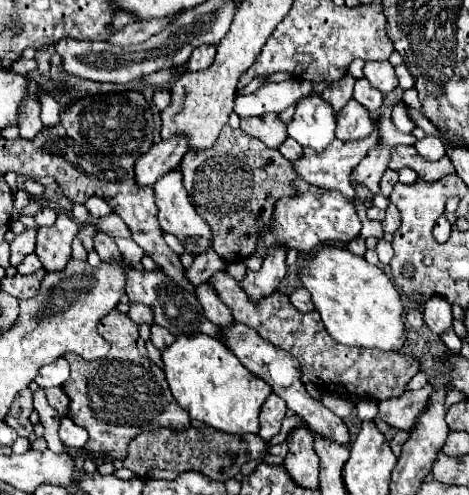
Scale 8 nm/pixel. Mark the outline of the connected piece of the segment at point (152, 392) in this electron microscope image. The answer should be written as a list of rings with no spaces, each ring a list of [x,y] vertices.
[[[112,310],[100,320],[98,332],[110,342],[110,352],[96,362],[86,362],[78,354],[64,354],[70,362],[70,378],[64,384],[64,392],[70,398],[68,416],[86,432],[90,440],[86,450],[92,452],[96,466],[104,462],[116,462],[126,458],[126,446],[146,430],[154,428],[186,428],[190,426],[190,414],[174,402],[162,368],[158,368],[146,352],[144,340],[138,334],[138,324],[120,310]]]

